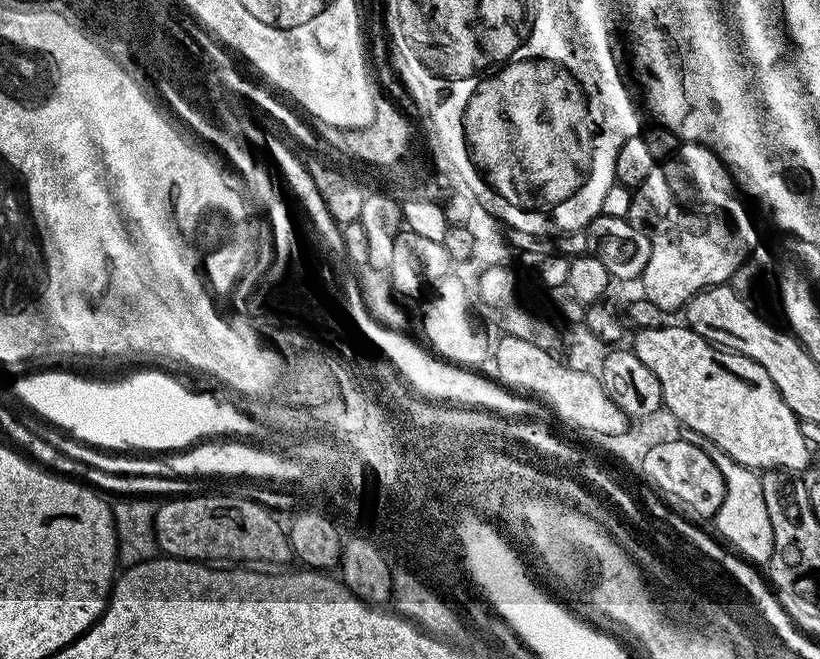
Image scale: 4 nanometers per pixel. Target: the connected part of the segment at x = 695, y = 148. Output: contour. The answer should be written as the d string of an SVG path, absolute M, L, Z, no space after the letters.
M684 142L679 145L675 155L665 160L668 160L665 164L663 161L653 168L642 186L644 200L648 203L648 212L652 215L652 228L650 227L648 237L650 258L646 262L646 270L642 277L642 296L660 308L661 313L668 314L675 308L682 307L695 292L700 292L703 288L715 289L720 286L720 208L722 216L728 218L726 226L754 226L754 216L750 210L742 210L745 201L736 193L736 184L732 181L733 173L729 165L711 148Z

